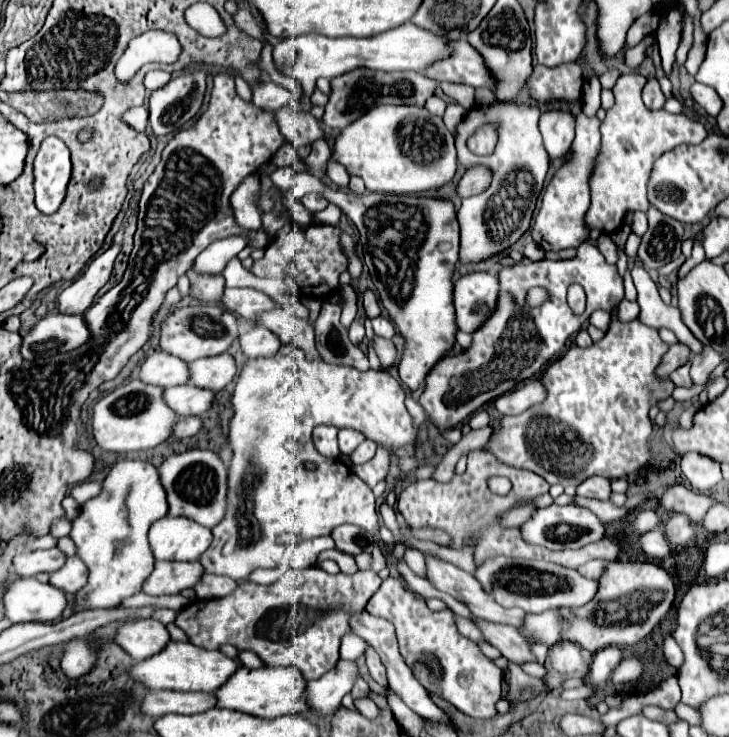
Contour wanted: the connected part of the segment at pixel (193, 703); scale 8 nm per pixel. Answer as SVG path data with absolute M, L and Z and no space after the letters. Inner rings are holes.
M154 691L146 701L142 701L142 711L152 717L162 717L168 713L204 713L208 709L214 709L218 703L214 693L206 691Z

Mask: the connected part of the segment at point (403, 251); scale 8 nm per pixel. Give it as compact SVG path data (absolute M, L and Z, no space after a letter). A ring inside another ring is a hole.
M296 173L296 193L322 193L330 203L338 205L360 233L362 259L370 271L382 307L388 311L396 331L404 337L398 375L416 391L432 367L446 357L456 345L456 311L454 311L454 271L460 249L460 225L454 203L448 199L416 197L416 195L384 195L384 193L342 193L332 191L310 173Z

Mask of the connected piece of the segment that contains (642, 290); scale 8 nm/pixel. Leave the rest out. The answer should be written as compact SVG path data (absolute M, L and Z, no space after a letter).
M634 265L632 267L632 279L634 279L634 285L636 285L636 291L638 291L638 305L640 305L640 321L642 323L648 323L652 325L654 329L660 329L660 327L666 327L670 331L674 331L674 335L690 345L692 353L700 353L702 351L702 343L690 333L690 329L682 323L680 319L680 311L678 307L666 307L658 295L658 287L656 283L652 281L652 277L648 275L648 271L644 267L638 267Z

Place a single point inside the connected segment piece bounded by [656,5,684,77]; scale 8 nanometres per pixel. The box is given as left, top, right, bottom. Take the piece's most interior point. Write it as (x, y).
(668, 35)

